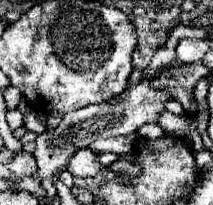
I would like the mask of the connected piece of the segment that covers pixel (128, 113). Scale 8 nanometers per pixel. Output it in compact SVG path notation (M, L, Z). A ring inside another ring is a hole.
M175 65L157 69L155 73L147 75L147 79L143 79L137 85L127 87L119 97L113 97L109 101L103 101L99 105L87 105L83 109L71 111L67 115L63 115L63 121L59 123L57 129L53 131L45 131L37 137L37 147L35 147L35 159L39 165L39 171L35 173L37 181L43 181L47 177L55 177L59 171L65 169L65 165L69 163L69 159L73 157L73 153L81 147L89 147L89 143L97 141L97 139L107 139L107 137L119 137L119 135L129 135L129 133L137 133L137 129L145 123L157 123L159 115L165 111L165 101L173 99L171 93L167 89L159 89L155 87L151 81L163 73L169 73Z

